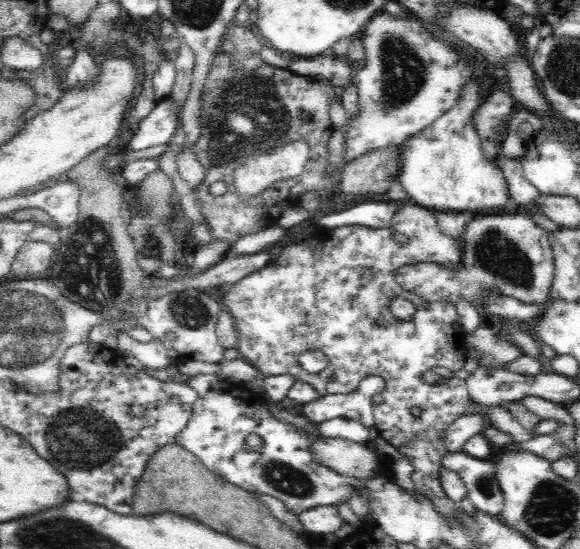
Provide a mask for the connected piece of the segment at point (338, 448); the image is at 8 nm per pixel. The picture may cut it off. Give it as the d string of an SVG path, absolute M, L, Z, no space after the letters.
M318 437L318 441L312 445L310 452L316 456L315 460L342 476L370 481L376 479L380 472L382 463L368 445L323 437Z

